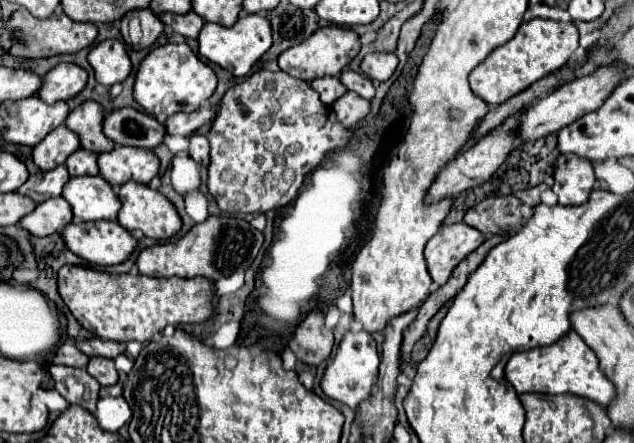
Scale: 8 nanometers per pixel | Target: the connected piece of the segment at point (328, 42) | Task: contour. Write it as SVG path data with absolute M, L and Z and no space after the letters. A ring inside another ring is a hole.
M332 25L332 27L324 27L316 31L316 35L310 35L308 39L304 39L304 43L284 51L278 57L278 65L288 75L304 79L304 81L312 81L316 77L326 77L326 75L338 77L342 69L348 67L348 63L358 55L358 51L360 51L358 33L352 29L342 29L342 27Z

